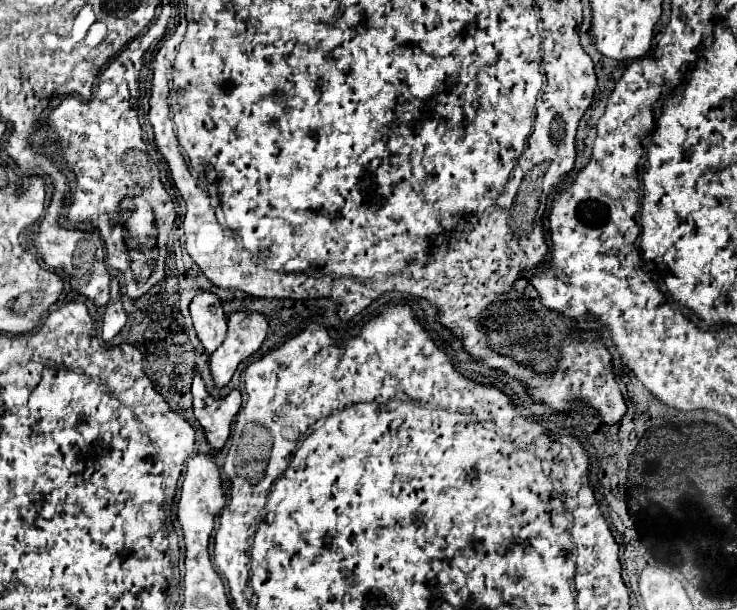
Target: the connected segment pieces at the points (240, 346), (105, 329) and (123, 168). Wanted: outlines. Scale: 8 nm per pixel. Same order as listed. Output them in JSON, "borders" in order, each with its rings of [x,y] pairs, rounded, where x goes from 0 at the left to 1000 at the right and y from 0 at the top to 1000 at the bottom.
{"borders":[[[[315,511],[301,567],[285,587],[285,607],[293,633],[312,626],[328,590],[342,584],[364,551],[364,525],[355,511]]],[[[149,492],[144,498],[141,511],[141,534],[138,534],[138,554],[152,557],[171,531],[171,511],[166,502],[166,492]]],[[[190,61],[179,66],[172,79],[179,89],[170,92],[163,87],[160,98],[157,93],[147,105],[147,111],[136,125],[128,157],[119,167],[111,167],[106,161],[90,161],[81,167],[81,174],[76,180],[71,180],[65,197],[73,213],[71,226],[81,230],[84,252],[92,262],[95,279],[103,285],[100,331],[95,334],[92,357],[100,364],[106,364],[106,361],[125,364],[125,370],[138,384],[138,390],[144,397],[144,410],[147,410],[144,433],[168,446],[171,482],[176,489],[187,489],[223,456],[225,397],[228,397],[233,367],[236,367],[239,338],[231,328],[231,318],[225,315],[225,308],[220,305],[217,282],[214,282],[212,269],[206,266],[204,252],[195,252],[198,236],[193,233],[193,213],[190,213],[185,180],[186,162],[190,159],[189,123],[195,90],[195,84],[190,77]]]]}

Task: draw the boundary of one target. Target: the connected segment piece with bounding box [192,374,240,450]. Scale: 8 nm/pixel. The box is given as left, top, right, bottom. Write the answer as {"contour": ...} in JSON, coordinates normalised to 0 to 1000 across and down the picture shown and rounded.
{"contour":[[[266,613],[261,646],[263,646],[263,682],[280,705],[282,725],[299,738],[309,721],[315,685],[326,669],[326,639],[320,636],[301,652],[290,652],[282,646],[274,616]]]}

